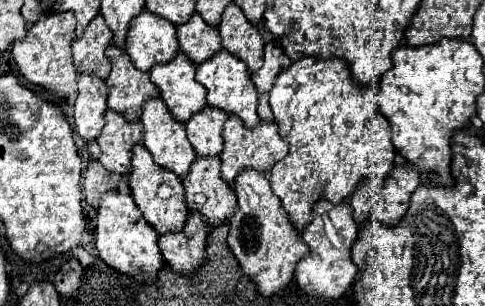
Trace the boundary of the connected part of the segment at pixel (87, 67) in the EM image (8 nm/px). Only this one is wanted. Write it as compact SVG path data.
M94 17L82 39L74 39L72 53L74 53L74 67L78 73L92 73L106 81L106 75L110 75L110 65L104 55L106 47L112 43L112 33L108 31L108 25L104 23L104 17Z

